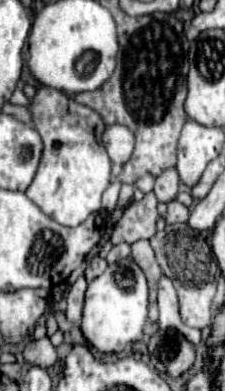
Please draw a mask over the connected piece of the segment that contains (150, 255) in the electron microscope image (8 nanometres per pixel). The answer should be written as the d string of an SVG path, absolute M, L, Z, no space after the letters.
M138 240L132 244L132 256L138 262L138 266L142 268L142 272L146 274L148 280L148 288L150 288L150 312L148 318L152 324L158 322L158 306L156 306L156 288L158 288L158 278L162 276L162 268L154 258L154 250L150 248L148 240Z

